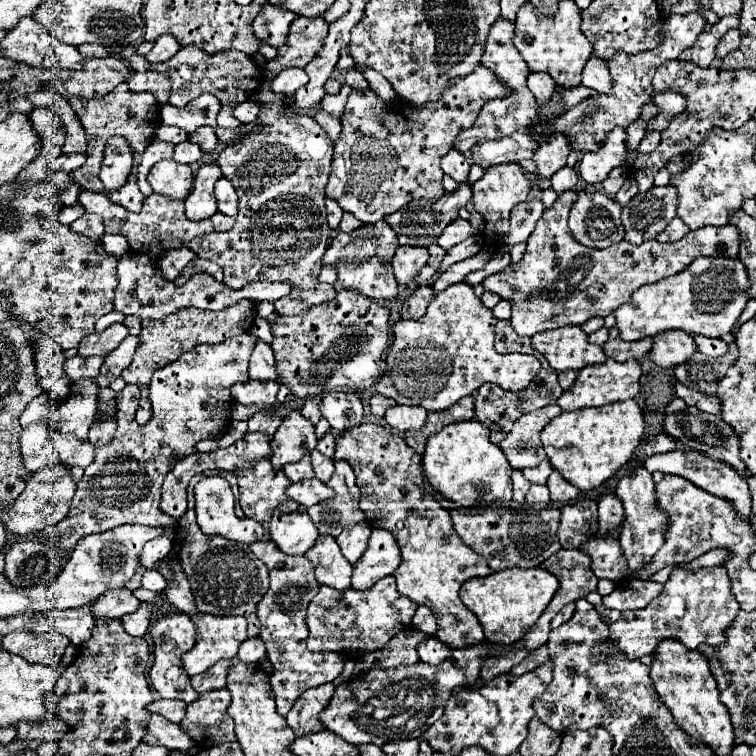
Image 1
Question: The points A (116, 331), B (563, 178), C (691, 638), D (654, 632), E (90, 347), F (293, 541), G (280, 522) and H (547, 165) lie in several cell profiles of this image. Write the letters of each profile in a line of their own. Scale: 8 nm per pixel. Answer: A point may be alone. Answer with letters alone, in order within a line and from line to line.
A E
B
C D
F G
H

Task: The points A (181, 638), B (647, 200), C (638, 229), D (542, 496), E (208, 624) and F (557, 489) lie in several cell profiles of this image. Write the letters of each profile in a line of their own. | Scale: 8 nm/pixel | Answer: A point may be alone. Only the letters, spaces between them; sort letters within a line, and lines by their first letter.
A
B C
D
E
F

